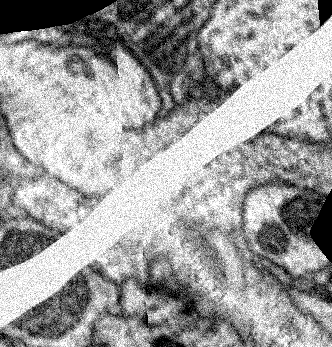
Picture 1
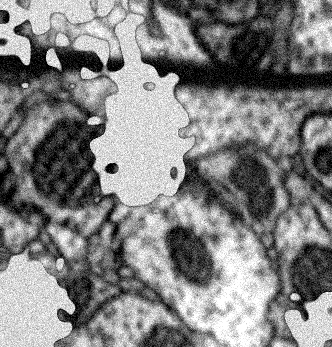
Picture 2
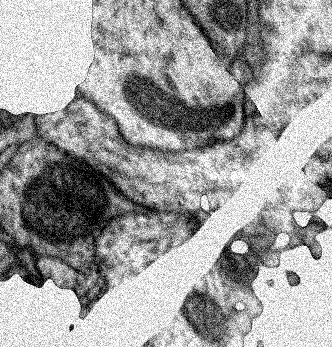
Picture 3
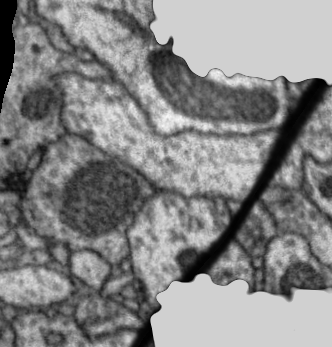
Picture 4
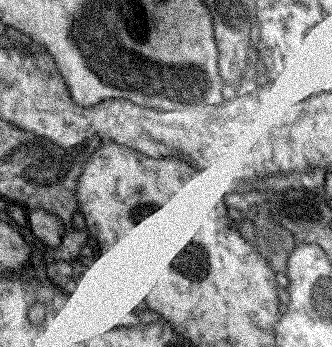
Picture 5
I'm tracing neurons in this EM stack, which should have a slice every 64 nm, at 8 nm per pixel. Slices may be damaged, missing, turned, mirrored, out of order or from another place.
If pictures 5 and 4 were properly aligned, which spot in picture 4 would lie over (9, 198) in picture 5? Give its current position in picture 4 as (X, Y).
(52, 242)

